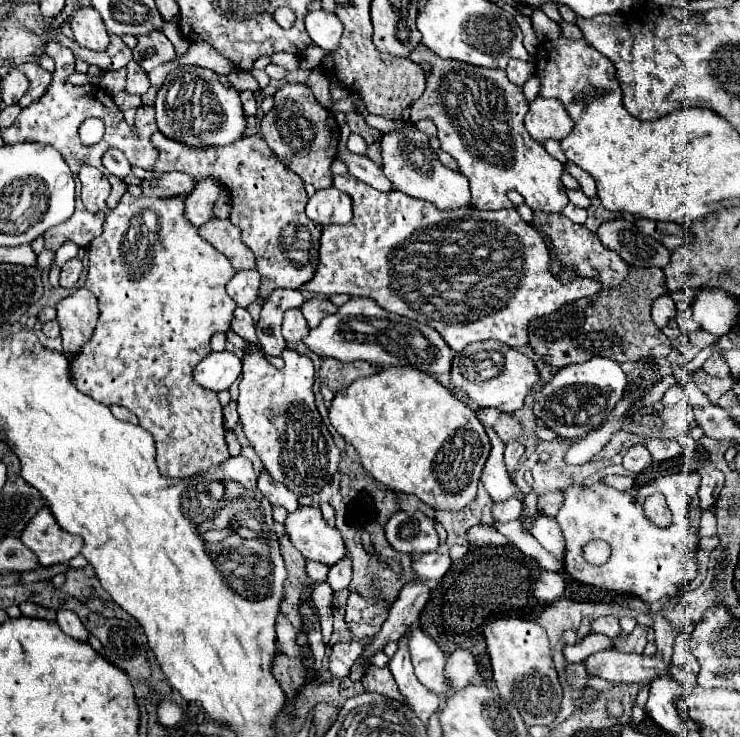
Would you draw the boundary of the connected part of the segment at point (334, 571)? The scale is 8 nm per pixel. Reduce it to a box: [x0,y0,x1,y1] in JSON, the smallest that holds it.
[328,558,352,592]

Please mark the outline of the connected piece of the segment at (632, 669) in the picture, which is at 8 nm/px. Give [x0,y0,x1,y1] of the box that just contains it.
[584,648,670,684]

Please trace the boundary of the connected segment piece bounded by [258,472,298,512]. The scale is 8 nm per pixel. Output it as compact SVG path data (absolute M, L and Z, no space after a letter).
M266 472L260 474L258 488L274 506L284 506L288 512L294 512L298 508L298 496L294 496L294 492L290 492L284 484L274 482L270 474Z

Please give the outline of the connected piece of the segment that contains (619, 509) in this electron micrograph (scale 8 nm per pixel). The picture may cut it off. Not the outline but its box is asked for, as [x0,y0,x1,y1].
[556,474,700,602]

